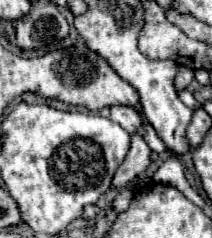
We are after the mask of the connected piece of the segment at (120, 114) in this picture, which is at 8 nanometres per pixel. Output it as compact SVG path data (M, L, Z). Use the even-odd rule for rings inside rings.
M112 105L112 107L110 107L110 119L116 121L116 123L120 123L120 125L122 125L124 129L128 129L130 133L134 133L142 127L142 119L140 119L138 113L132 109L132 107ZM128 121L132 123L132 127L130 127Z

